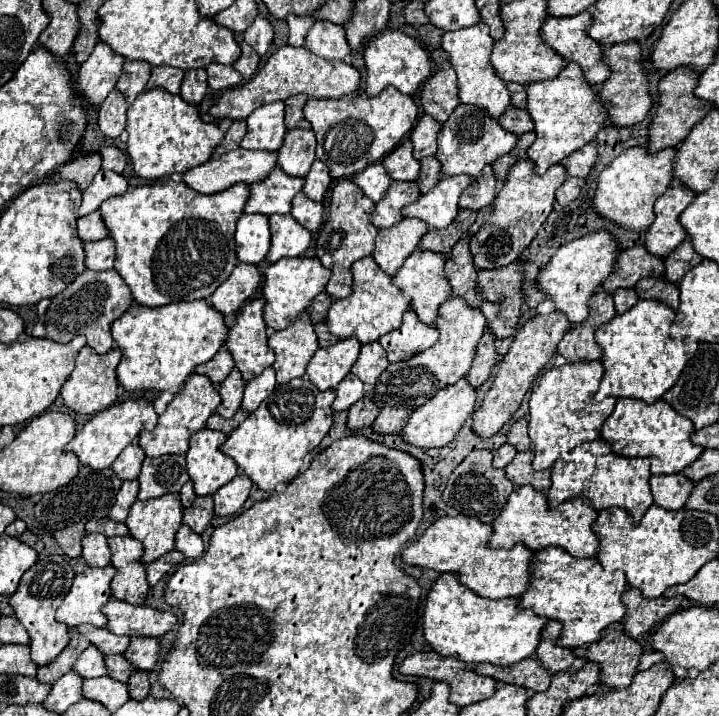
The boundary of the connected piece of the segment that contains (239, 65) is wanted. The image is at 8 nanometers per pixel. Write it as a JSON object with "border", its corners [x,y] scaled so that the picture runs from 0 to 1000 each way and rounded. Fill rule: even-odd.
{"border":[[[334,57],[334,66],[337,66],[337,77],[325,88],[325,96],[334,99],[339,110],[348,110],[356,102],[359,91],[362,91],[362,77],[345,60],[339,60],[339,57]]]}

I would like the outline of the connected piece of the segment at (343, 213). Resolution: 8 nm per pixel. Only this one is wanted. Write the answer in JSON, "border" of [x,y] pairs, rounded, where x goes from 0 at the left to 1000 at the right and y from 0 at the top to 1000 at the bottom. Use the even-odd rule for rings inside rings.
{"border":[[[487,250],[470,253],[462,264],[459,297],[456,297],[456,306],[448,314],[442,337],[439,337],[439,356],[451,373],[462,376],[462,387],[459,387],[459,395],[453,398],[453,409],[459,409],[467,418],[484,415],[490,409],[490,395],[492,395],[492,387],[487,381],[490,367],[509,356],[517,356],[517,351],[523,345],[526,320],[515,309],[520,289],[523,289],[523,284],[515,275],[509,275],[506,267],[501,267],[501,261],[495,256],[490,256]]]}

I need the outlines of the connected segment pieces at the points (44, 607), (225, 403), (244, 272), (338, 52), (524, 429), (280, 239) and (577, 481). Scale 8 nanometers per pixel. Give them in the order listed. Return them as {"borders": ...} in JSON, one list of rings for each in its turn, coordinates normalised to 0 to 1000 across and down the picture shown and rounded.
{"borders":[[[[58,772],[53,784],[31,803],[25,825],[14,831],[14,845],[19,848],[22,865],[36,876],[42,887],[42,906],[45,906],[45,923],[50,929],[67,929],[72,926],[95,901],[97,895],[97,878],[89,870],[78,867],[78,851],[86,845],[89,834],[95,831],[100,811],[103,811],[103,795],[92,784],[89,775],[78,772]]],[[[323,515],[323,521],[306,538],[309,563],[300,571],[300,577],[309,580],[309,582],[314,582],[314,585],[320,585],[334,571],[334,566],[337,566],[339,541],[342,541],[342,535],[337,532],[337,521],[331,515]]],[[[331,367],[323,384],[298,406],[292,423],[312,440],[331,434],[362,401],[364,381],[356,370]]],[[[439,29],[426,49],[423,66],[451,82],[478,82],[487,74],[478,38],[459,29]]],[[[726,582],[718,588],[707,605],[707,619],[715,622],[720,630],[737,627],[737,610],[734,610],[734,582]]],[[[376,300],[376,320],[378,345],[370,356],[373,367],[384,367],[392,359],[414,359],[431,345],[434,325],[414,314],[406,300]]],[[[840,613],[809,619],[804,627],[782,635],[768,649],[768,680],[759,689],[765,708],[776,708],[796,694],[815,694],[832,714],[846,708],[865,708],[882,725],[893,725],[901,708],[910,703],[904,689],[904,641],[901,638],[868,638],[851,630]]]]}

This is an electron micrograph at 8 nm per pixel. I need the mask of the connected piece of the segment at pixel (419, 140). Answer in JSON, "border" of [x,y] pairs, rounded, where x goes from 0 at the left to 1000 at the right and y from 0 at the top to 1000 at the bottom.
{"border":[[[587,161],[587,166],[579,172],[570,194],[576,200],[576,219],[584,225],[587,219],[604,216],[609,203],[606,203],[606,189],[615,180],[615,175],[598,163],[598,161]]]}

